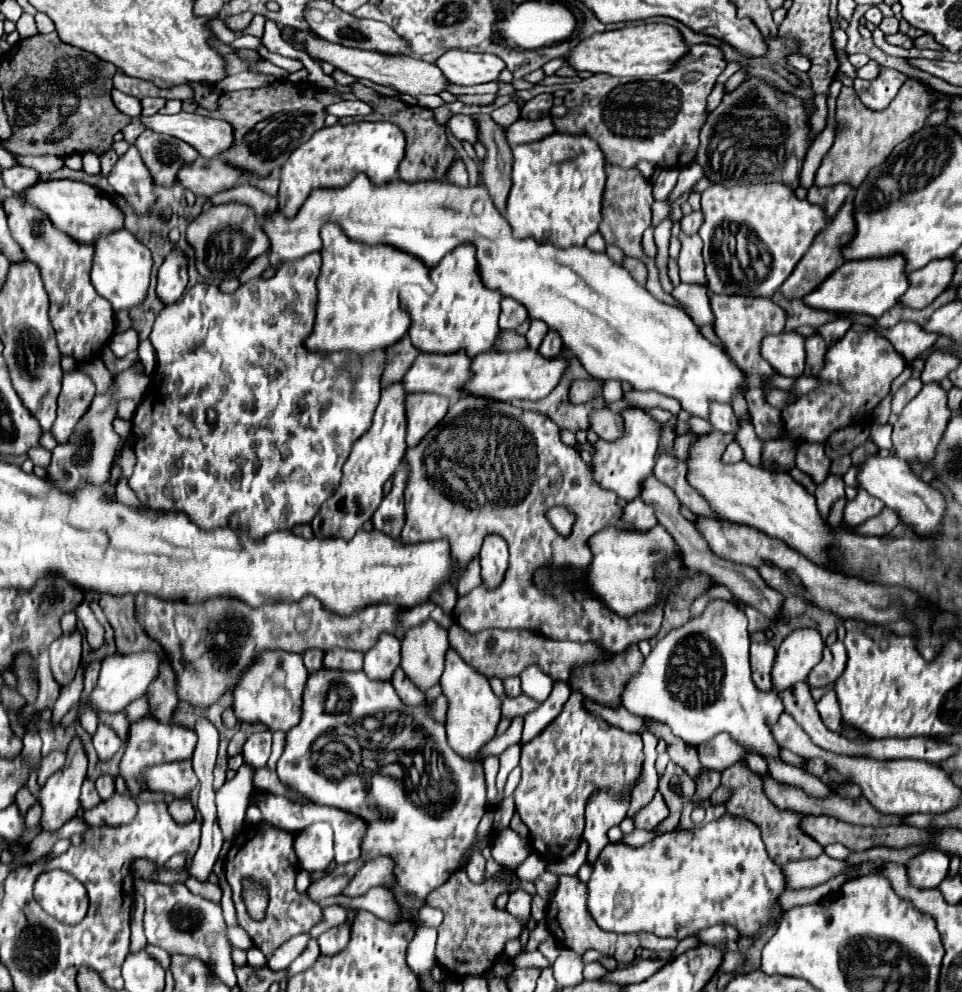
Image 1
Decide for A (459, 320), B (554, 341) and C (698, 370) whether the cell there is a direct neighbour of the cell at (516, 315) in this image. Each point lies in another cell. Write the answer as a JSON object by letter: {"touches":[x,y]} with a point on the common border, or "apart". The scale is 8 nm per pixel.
{"A":{"touches":[499,314]},"B":"apart","C":{"touches":[518,302]}}

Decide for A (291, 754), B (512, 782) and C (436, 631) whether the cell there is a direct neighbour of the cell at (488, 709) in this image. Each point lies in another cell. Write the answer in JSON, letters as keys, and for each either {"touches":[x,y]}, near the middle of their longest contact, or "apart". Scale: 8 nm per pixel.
{"A":{"touches":[454,750]},"B":"apart","C":{"touches":[444,665]}}

